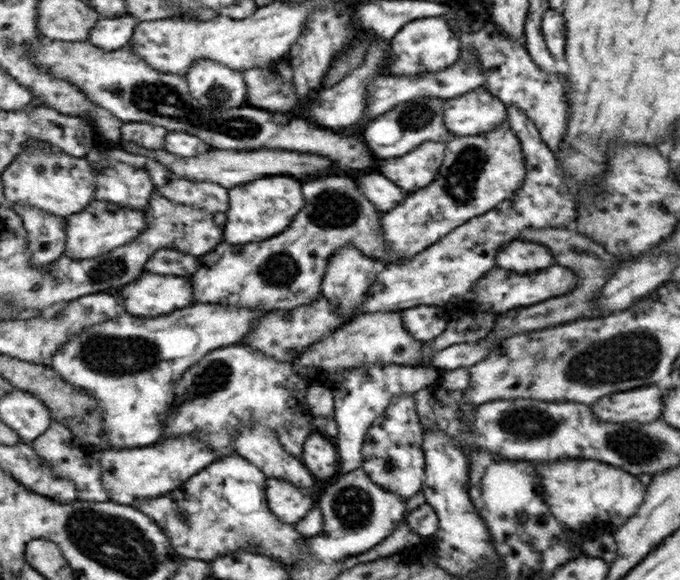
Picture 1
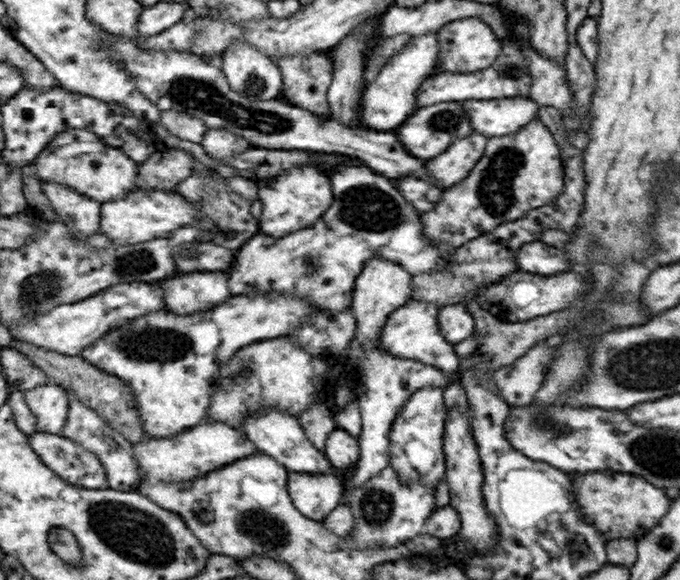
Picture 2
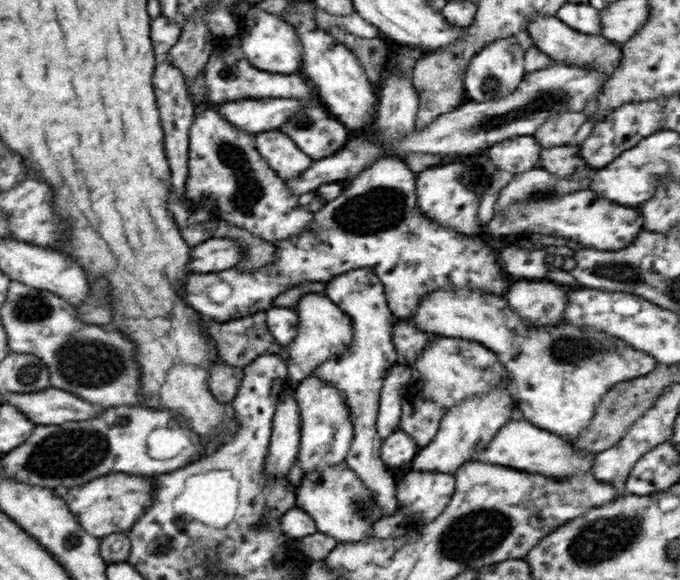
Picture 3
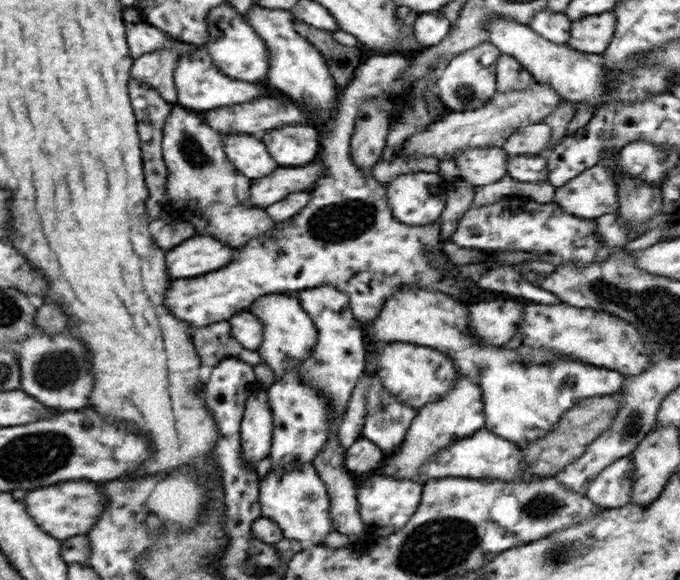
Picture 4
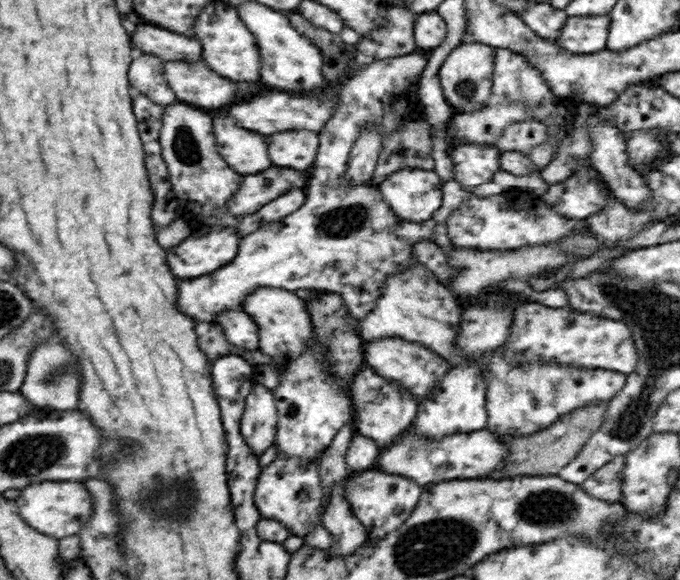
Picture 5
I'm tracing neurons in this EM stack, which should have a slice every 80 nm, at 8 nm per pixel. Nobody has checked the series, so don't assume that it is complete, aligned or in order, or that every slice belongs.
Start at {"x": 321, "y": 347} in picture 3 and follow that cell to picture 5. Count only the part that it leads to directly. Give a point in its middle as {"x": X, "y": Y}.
{"x": 284, "y": 326}

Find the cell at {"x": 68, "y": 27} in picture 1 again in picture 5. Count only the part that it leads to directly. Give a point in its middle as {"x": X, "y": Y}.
{"x": 582, "y": 35}

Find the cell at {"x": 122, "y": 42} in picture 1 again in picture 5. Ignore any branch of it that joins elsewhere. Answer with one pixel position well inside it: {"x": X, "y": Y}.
{"x": 544, "y": 22}

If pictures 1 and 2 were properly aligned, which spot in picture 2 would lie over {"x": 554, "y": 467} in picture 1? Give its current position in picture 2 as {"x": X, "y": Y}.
{"x": 576, "y": 475}

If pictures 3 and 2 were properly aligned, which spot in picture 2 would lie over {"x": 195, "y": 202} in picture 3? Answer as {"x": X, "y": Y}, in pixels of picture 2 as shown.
{"x": 549, "y": 202}

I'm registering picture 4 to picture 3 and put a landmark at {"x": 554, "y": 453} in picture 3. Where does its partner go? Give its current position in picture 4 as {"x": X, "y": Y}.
{"x": 521, "y": 466}

